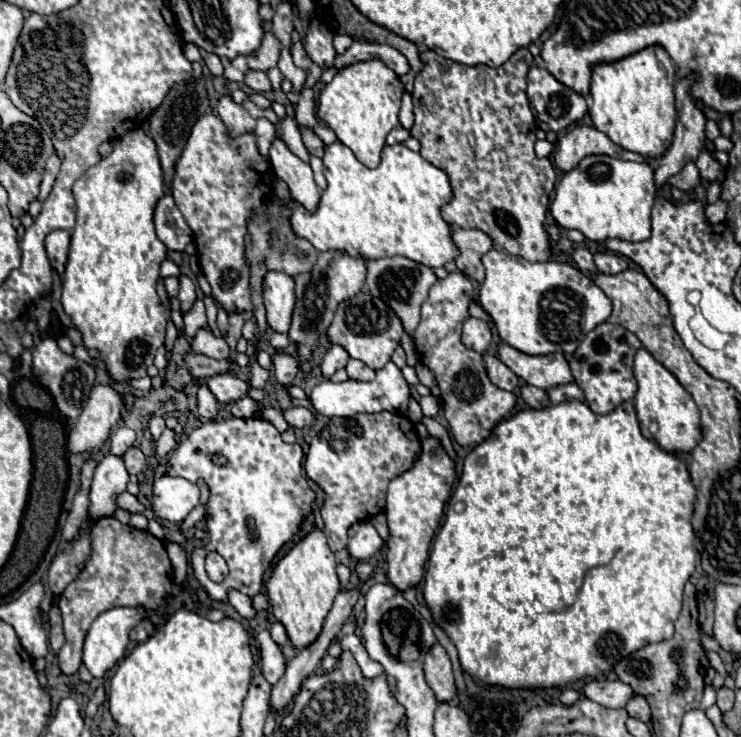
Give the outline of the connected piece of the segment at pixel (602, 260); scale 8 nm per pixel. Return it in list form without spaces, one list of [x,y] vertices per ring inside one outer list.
[[[604,251],[594,253],[594,263],[596,263],[598,271],[604,271],[608,275],[616,275],[616,273],[620,273],[628,267],[628,263],[622,255],[616,255],[616,253],[610,255],[610,253],[604,253]]]

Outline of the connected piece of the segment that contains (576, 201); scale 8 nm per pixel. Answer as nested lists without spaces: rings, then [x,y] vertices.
[[[588,155],[576,169],[564,173],[554,191],[550,213],[564,229],[578,229],[590,241],[626,239],[646,241],[650,237],[650,209],[656,199],[654,169],[646,163],[632,163],[608,155]]]

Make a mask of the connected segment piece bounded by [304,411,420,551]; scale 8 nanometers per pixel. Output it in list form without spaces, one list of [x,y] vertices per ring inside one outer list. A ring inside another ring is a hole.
[[[388,411],[374,413],[374,415],[362,413],[362,415],[356,417],[356,421],[364,429],[364,433],[360,437],[354,437],[346,429],[338,427],[338,421],[332,419],[332,425],[328,425],[318,437],[312,439],[308,455],[306,455],[306,463],[304,463],[306,475],[316,485],[320,485],[328,495],[328,507],[322,507],[320,513],[322,513],[322,519],[324,519],[324,525],[326,525],[324,533],[328,537],[328,545],[330,545],[332,551],[340,551],[348,545],[348,529],[350,529],[352,523],[374,517],[374,515],[378,515],[386,509],[386,487],[388,487],[388,483],[396,475],[410,469],[412,463],[416,461],[418,451],[420,451],[420,437],[418,437],[416,427],[402,415],[388,413]]]

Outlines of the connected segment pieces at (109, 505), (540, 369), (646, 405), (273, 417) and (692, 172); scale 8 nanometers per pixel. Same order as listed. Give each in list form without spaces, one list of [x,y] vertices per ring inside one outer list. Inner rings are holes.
[[[112,453],[104,455],[94,471],[94,481],[90,489],[90,517],[98,519],[100,515],[112,515],[116,509],[118,493],[126,491],[128,471],[122,457]]]
[[[500,343],[498,357],[520,379],[524,379],[528,385],[534,385],[540,389],[550,389],[554,385],[572,381],[568,361],[564,359],[562,353],[534,357],[534,355],[526,355],[526,353],[510,347],[508,343]]]
[[[644,347],[636,351],[634,359],[634,377],[638,383],[638,391],[634,395],[634,407],[640,423],[648,425],[650,419],[658,421],[658,431],[652,435],[662,449],[688,453],[700,441],[700,413],[692,399],[692,395],[678,383],[678,379],[658,363]]]
[[[270,407],[270,417],[266,417],[280,433],[284,433],[286,429],[288,429],[288,423],[284,421],[284,417],[282,417],[282,411],[278,411],[278,409],[274,409],[274,407]]]
[[[688,161],[680,173],[676,173],[668,179],[668,183],[674,185],[674,187],[680,187],[684,191],[690,191],[700,183],[700,173],[698,173],[696,165],[692,161]]]

